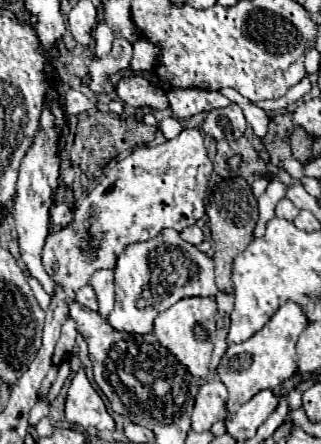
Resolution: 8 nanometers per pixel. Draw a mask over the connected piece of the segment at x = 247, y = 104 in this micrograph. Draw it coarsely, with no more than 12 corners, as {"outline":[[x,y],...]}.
{"outline":[[232,88],[220,90],[238,104],[258,138],[268,132],[268,114]]}

